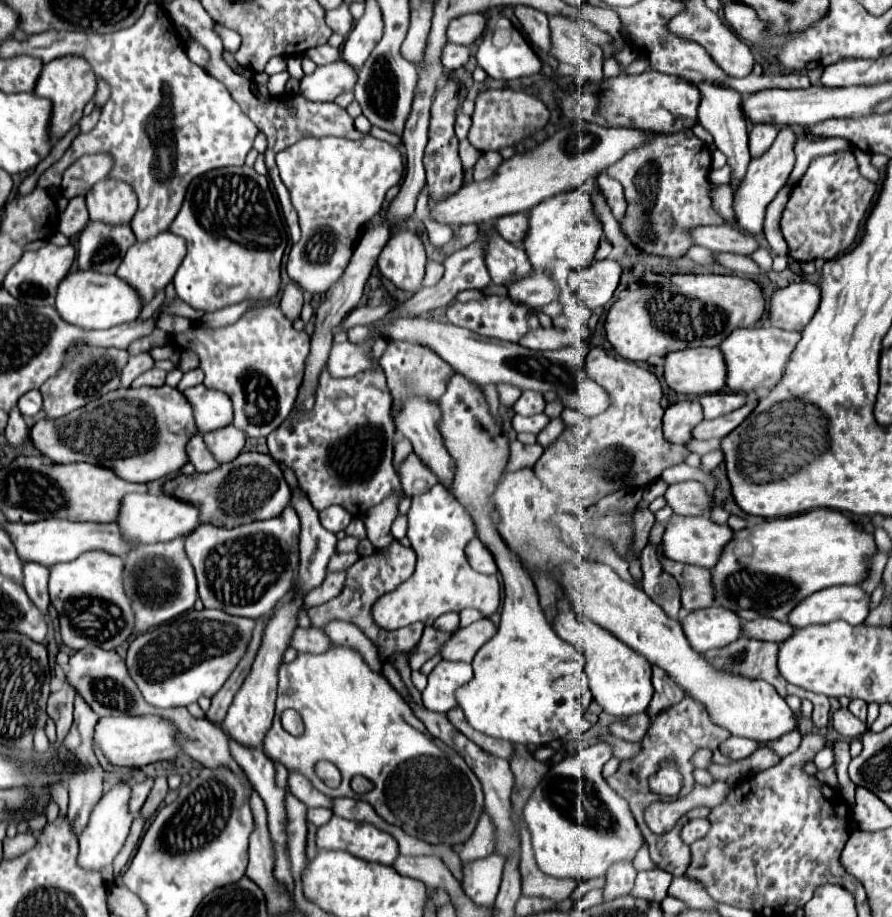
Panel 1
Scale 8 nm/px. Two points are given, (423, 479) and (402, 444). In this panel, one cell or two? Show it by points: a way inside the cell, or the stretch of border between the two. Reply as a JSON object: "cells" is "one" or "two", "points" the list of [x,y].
{"cells":"two","points":[[396,468],[406,458],[408,458],[408,456],[411,453],[413,453]]}

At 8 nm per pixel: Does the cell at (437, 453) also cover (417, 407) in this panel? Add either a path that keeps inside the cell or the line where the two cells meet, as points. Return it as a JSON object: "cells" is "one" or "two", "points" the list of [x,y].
{"cells":"one","points":[[425,436]]}

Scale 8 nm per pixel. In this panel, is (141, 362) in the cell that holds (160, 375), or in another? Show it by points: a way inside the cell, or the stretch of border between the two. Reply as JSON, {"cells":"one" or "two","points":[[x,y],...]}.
{"cells":"two","points":[[131,387],[132,382],[138,376],[140,376],[140,374],[143,374],[144,372],[147,372],[148,370],[151,370],[154,367]]}

